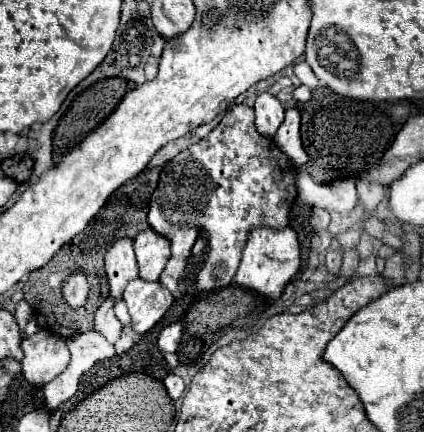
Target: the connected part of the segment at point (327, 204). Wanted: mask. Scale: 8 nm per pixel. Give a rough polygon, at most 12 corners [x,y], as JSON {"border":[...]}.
{"border":[[298,173],[298,199],[348,215],[358,197],[354,181],[318,185]]}

